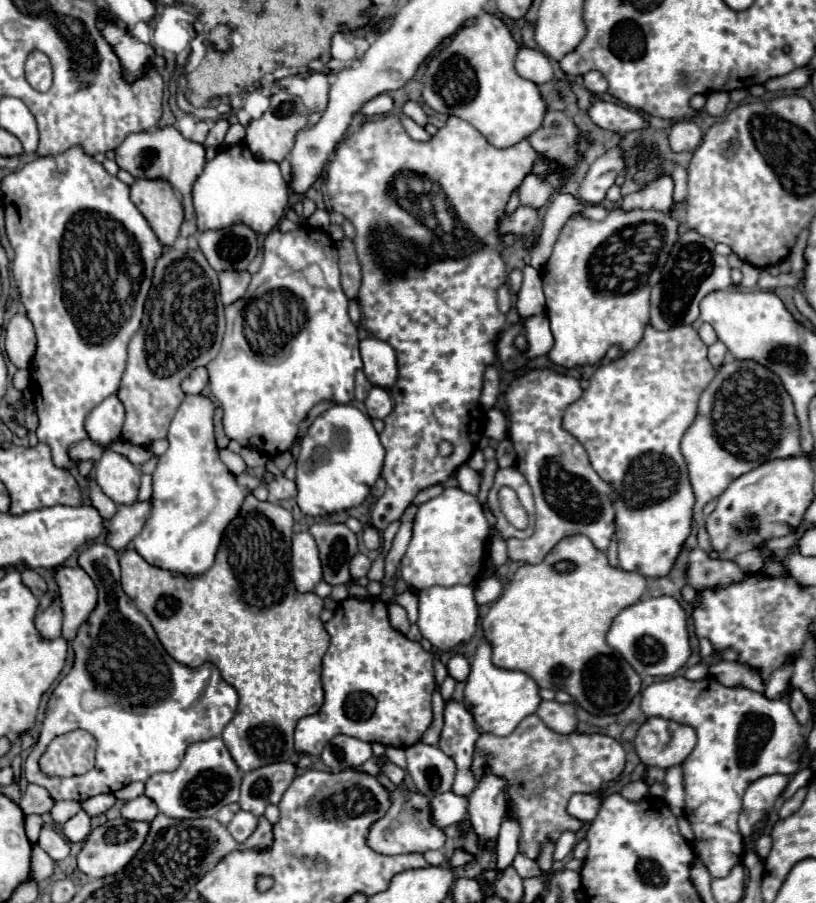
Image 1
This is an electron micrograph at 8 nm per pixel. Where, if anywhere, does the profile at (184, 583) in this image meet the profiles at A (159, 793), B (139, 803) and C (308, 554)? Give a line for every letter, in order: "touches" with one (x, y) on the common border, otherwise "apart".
A: touches (231, 755)
B: apart
C: touches (290, 570)

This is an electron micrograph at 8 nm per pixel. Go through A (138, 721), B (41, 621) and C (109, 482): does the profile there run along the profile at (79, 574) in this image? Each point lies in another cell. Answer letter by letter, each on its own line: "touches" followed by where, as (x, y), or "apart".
A: touches (95, 603)
B: touches (62, 617)
C: apart

